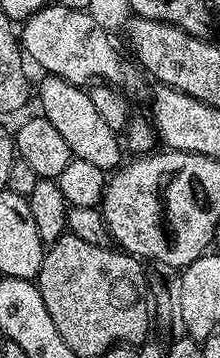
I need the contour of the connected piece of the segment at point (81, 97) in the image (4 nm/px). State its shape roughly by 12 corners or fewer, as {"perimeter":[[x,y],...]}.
{"perimeter":[[41,76],[39,112],[73,158],[120,168],[122,141],[88,89]]}

